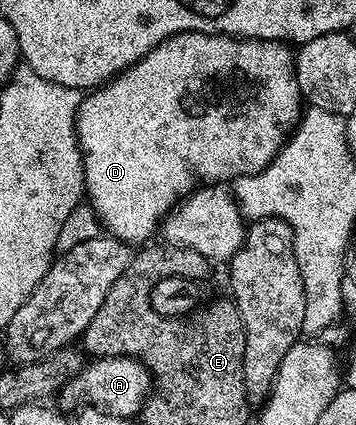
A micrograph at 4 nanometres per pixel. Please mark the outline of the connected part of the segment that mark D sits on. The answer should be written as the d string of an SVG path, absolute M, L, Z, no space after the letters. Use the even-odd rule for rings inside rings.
M183 32L171 36L155 48L151 48L151 52L147 52L147 56L140 58L134 66L129 66L116 78L109 79L105 85L88 91L81 99L81 107L77 109L77 138L81 146L82 166L85 169L85 194L88 205L100 219L100 225L112 237L130 244L148 243L153 238L152 234L158 233L165 215L178 205L179 200L193 193L193 181L197 181L197 184L225 184L243 174L257 174L263 168L267 168L267 164L271 164L271 160L281 151L281 147L301 121L302 113L303 99L292 45L262 38L232 38L229 34L203 32Z

